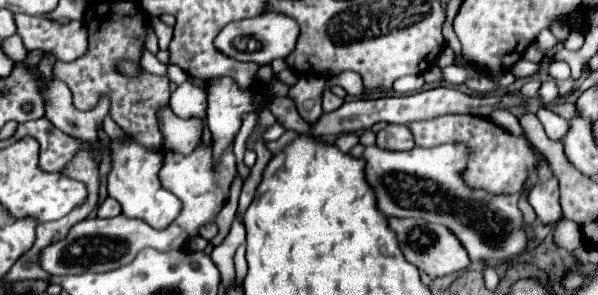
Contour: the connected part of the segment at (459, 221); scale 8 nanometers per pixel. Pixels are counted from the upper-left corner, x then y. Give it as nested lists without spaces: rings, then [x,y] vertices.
[[[443,143],[439,147],[413,147],[411,151],[387,151],[379,147],[357,145],[351,155],[367,159],[367,181],[377,195],[379,211],[387,217],[431,219],[443,223],[467,249],[471,261],[499,263],[527,249],[523,213],[517,207],[517,195],[491,195],[475,191],[463,183],[463,171],[471,151],[463,143]]]

